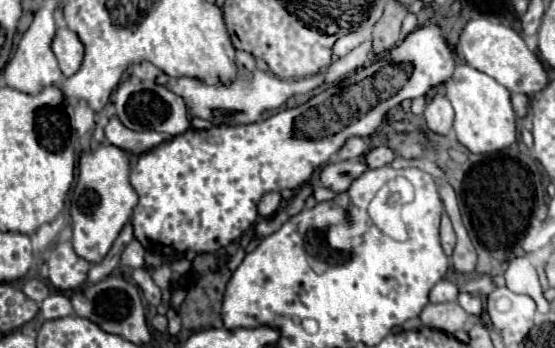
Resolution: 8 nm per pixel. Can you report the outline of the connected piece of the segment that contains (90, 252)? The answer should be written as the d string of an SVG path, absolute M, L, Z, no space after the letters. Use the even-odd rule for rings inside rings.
M101 144L95 152L85 152L79 162L79 176L71 196L73 216L73 248L77 256L97 264L111 250L125 222L131 218L137 194L129 184L129 156L111 144Z

